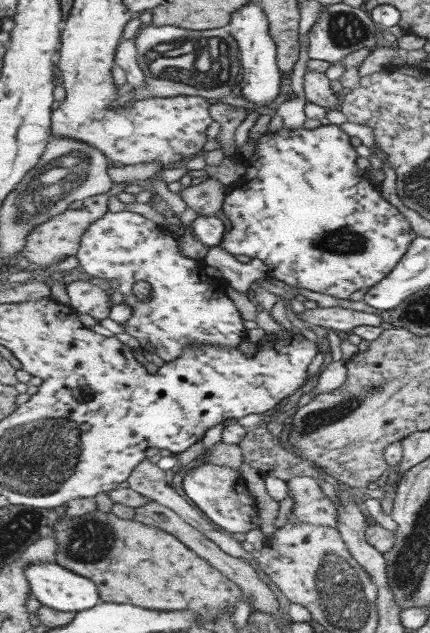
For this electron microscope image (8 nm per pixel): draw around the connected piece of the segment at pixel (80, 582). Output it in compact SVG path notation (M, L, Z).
M32 562L25 568L25 577L31 585L31 593L47 607L62 612L82 612L101 603L99 587L86 577L77 575L58 563Z

